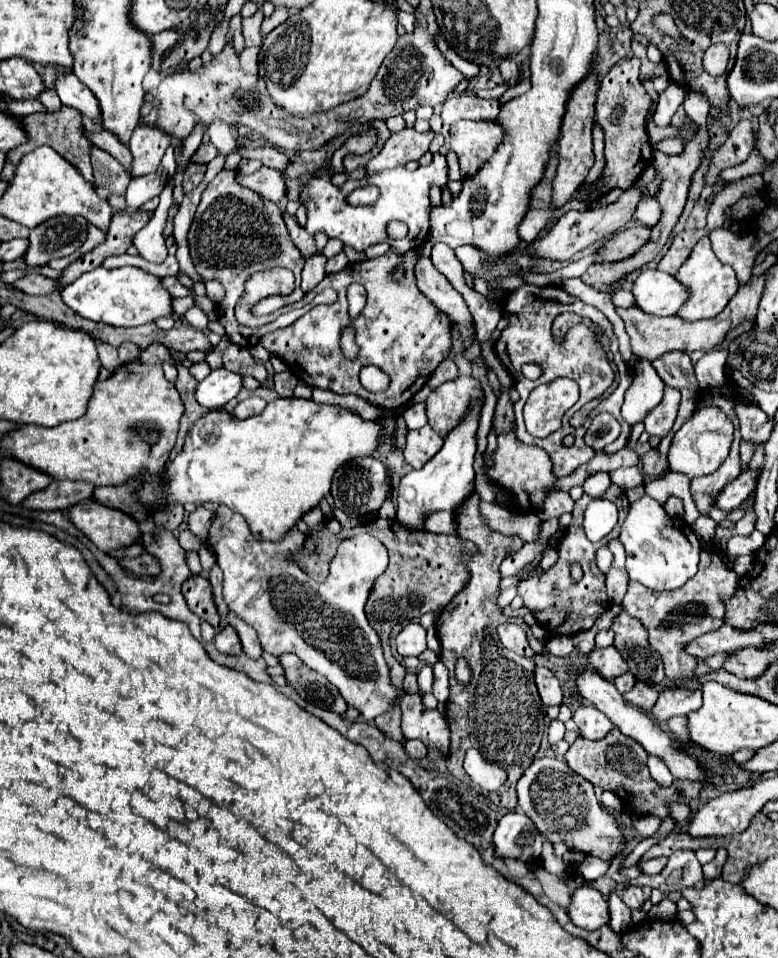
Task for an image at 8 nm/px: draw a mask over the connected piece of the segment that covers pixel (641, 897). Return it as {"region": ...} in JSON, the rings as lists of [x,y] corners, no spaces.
{"region":[[[625,887],[621,891],[621,899],[625,905],[629,905],[631,909],[639,909],[643,905],[645,899],[649,899],[651,895],[651,887]]]}

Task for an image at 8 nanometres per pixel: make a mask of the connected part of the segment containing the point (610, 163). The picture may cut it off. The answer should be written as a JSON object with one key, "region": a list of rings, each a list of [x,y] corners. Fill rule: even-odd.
{"region":[[[625,57],[619,59],[611,71],[601,79],[601,87],[597,93],[597,103],[595,103],[595,121],[601,125],[605,133],[605,169],[603,169],[603,185],[605,191],[611,189],[627,189],[631,187],[639,175],[651,165],[653,149],[647,137],[645,129],[645,115],[651,105],[651,97],[645,93],[641,85],[641,59],[639,57]],[[621,109],[619,123],[613,123],[615,111]]]}

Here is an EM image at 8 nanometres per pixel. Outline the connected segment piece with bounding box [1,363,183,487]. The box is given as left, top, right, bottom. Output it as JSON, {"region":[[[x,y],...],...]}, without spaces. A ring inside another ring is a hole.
{"region":[[[127,363],[107,381],[95,385],[83,417],[61,423],[59,427],[21,425],[3,437],[1,451],[55,479],[89,481],[97,487],[123,485],[133,477],[141,477],[141,473],[157,477],[163,471],[175,447],[181,417],[183,403],[179,403],[179,393],[165,379],[163,369],[145,363]]]}

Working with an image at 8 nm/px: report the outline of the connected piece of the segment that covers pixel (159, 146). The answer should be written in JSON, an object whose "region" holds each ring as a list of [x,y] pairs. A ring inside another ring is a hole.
{"region":[[[139,123],[131,135],[129,149],[133,153],[133,177],[155,173],[167,147],[173,145],[171,135],[163,135],[157,125]]]}

